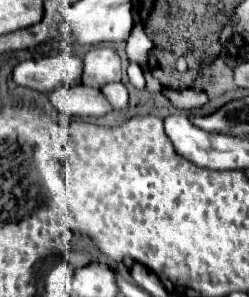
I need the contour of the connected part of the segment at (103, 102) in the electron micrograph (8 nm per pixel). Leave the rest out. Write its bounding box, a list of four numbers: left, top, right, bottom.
[50,84,111,118]

